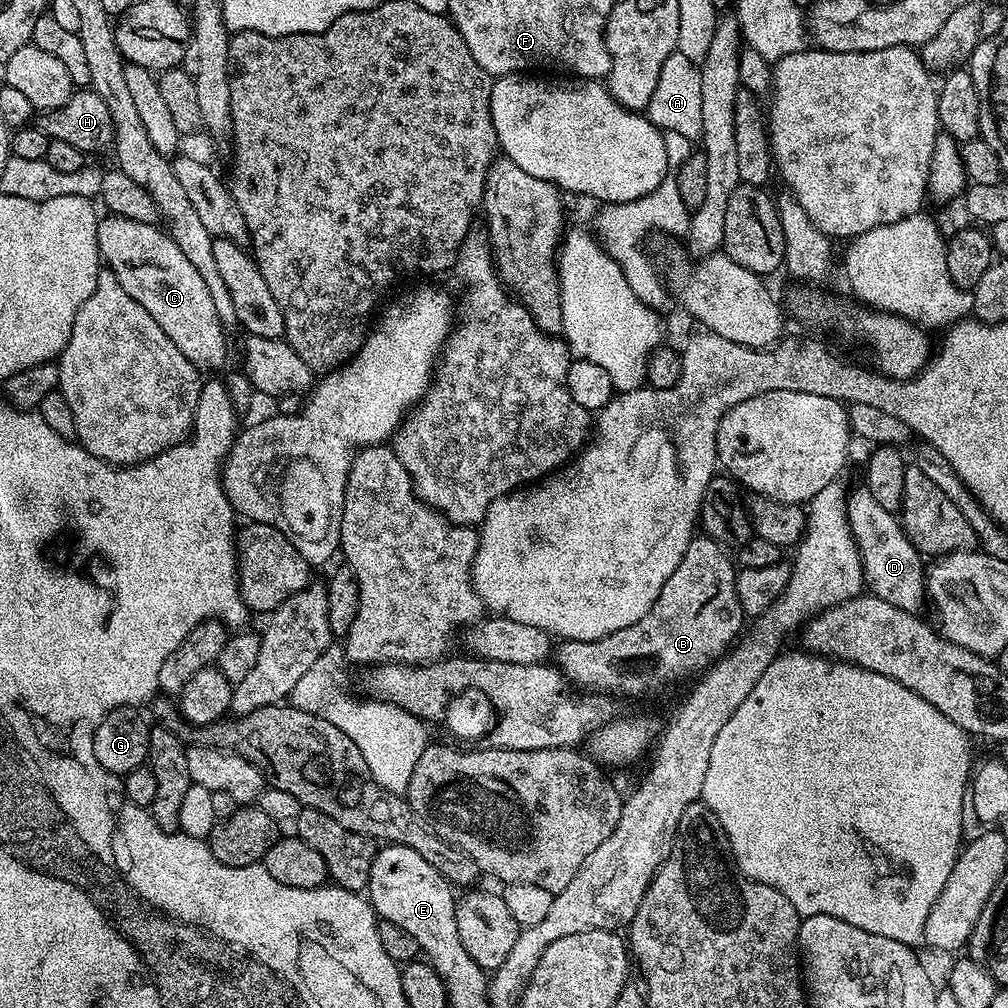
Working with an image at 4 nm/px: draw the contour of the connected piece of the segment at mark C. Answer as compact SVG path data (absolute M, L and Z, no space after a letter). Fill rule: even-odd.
M111 214L105 217L98 226L98 246L101 261L106 265L107 271L116 275L122 290L126 290L126 294L130 294L130 298L134 298L134 302L138 302L138 306L142 306L142 310L146 310L146 314L150 314L150 318L154 318L154 322L162 326L166 338L170 338L170 342L174 342L174 346L178 346L178 350L182 350L182 354L190 358L193 366L201 370L222 367L228 356L228 340L224 337L226 329L218 318L218 310L214 310L214 301L206 290L206 282L202 282L198 270L194 270L194 265L186 259L186 254L178 250L163 227Z

